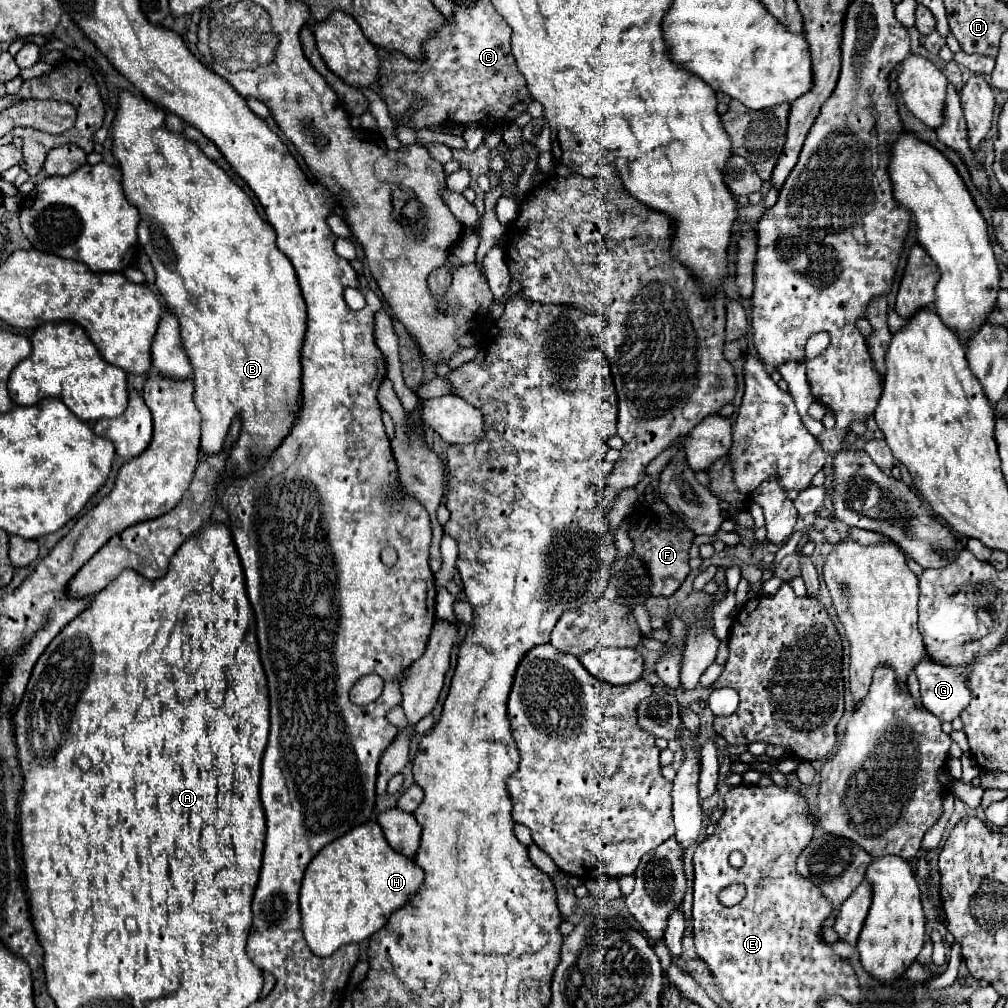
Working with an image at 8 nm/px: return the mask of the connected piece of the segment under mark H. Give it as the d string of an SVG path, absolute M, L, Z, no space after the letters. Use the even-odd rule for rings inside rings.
M370 820L336 838L308 864L300 888L306 944L316 956L332 956L346 944L360 944L384 928L390 914L406 906L424 884L424 870L390 848L378 822Z

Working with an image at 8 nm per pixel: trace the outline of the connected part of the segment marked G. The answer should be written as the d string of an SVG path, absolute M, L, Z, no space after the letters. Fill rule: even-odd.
M924 660L916 666L916 676L926 710L942 722L952 722L968 706L970 690L964 686L966 672Z

